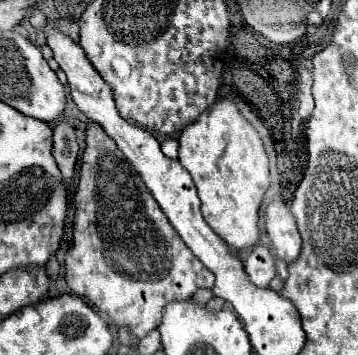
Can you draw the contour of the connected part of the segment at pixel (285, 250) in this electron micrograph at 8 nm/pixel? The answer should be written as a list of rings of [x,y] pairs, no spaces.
[[[273,201],[265,213],[267,235],[279,259],[293,263],[301,253],[301,235],[295,225],[295,217],[283,201]]]

